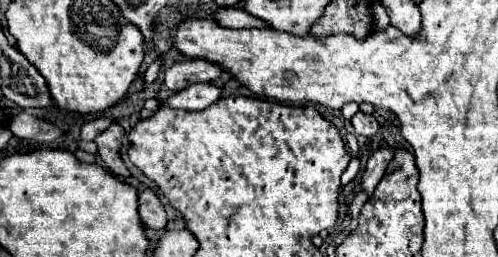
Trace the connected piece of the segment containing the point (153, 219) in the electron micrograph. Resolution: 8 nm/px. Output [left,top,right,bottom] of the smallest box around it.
[139,188,167,228]

